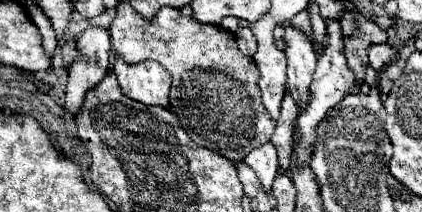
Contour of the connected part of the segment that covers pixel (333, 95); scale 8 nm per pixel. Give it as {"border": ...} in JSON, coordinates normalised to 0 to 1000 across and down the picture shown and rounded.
{"border":[[[775,99],[775,175],[780,175],[780,212],[770,222],[770,250],[756,269],[756,307],[742,363],[742,401],[737,401],[737,486],[732,514],[723,514],[723,533],[709,542],[704,590],[713,608],[713,675],[704,693],[704,741],[713,741],[713,759],[732,759],[737,722],[742,722],[742,637],[751,590],[761,580],[761,561],[770,552],[770,533],[780,524],[780,505],[799,495],[799,476],[808,476],[822,429],[827,401],[836,401],[836,344],[827,344],[822,316],[822,278],[813,259],[813,165],[808,165],[808,127],[789,118],[789,99]]]}

